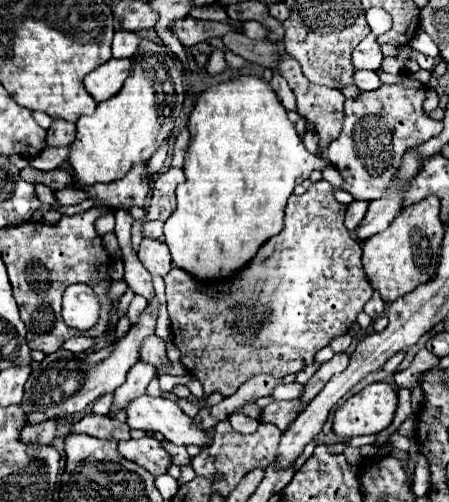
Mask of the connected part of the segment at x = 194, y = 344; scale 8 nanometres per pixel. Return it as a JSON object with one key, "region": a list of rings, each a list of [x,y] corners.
{"region":[[[320,180],[320,182],[314,182],[302,196],[290,196],[288,198],[288,204],[286,204],[286,216],[284,216],[284,230],[272,238],[270,242],[266,242],[260,252],[256,254],[256,258],[240,272],[236,274],[234,278],[226,280],[226,282],[220,282],[218,284],[218,296],[216,298],[210,298],[206,294],[206,288],[204,284],[200,284],[198,280],[194,280],[192,276],[188,276],[188,272],[180,270],[180,268],[172,268],[170,274],[164,278],[166,282],[166,298],[168,298],[168,312],[170,312],[170,322],[172,322],[172,336],[174,336],[174,344],[178,346],[180,350],[180,360],[182,364],[188,368],[188,372],[198,378],[204,386],[204,394],[210,396],[212,392],[220,392],[224,398],[232,396],[246,380],[250,380],[252,376],[256,374],[272,374],[276,378],[284,378],[286,374],[296,374],[300,372],[306,364],[312,364],[314,362],[314,356],[320,348],[328,346],[332,338],[336,336],[342,336],[348,332],[350,324],[356,322],[356,316],[362,312],[364,304],[372,298],[372,286],[370,282],[366,280],[364,276],[364,270],[362,270],[362,246],[350,236],[350,232],[346,230],[344,226],[344,212],[346,212],[346,206],[338,204],[334,194],[332,194],[332,184],[328,184],[326,180]]]}

